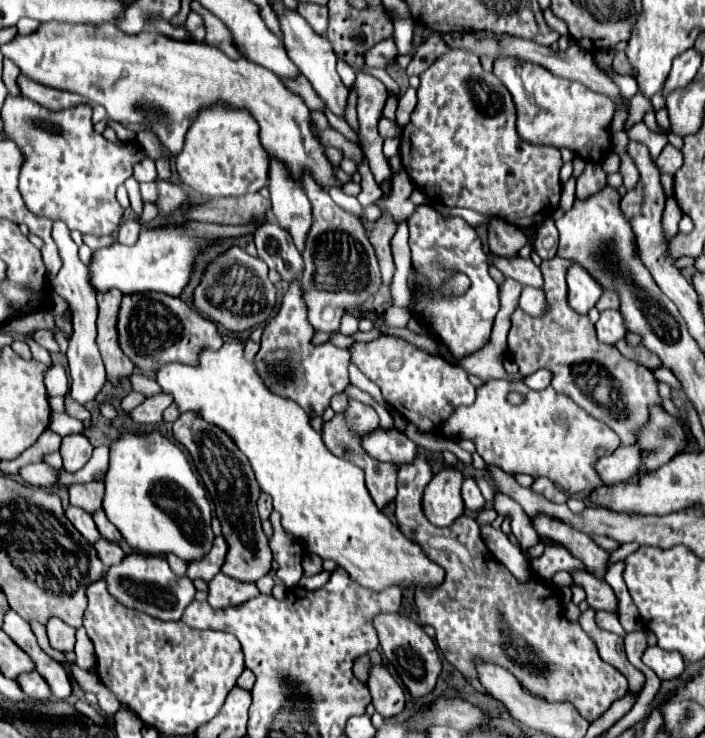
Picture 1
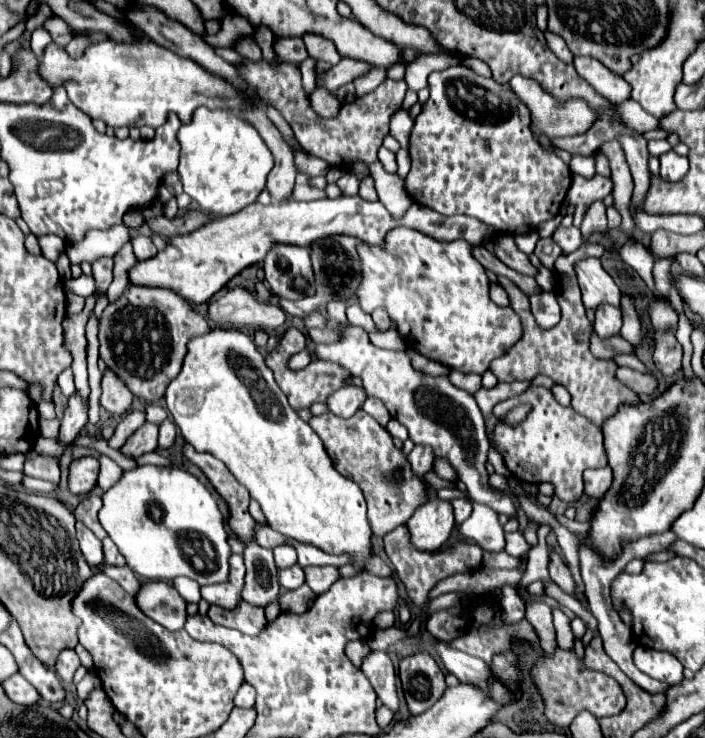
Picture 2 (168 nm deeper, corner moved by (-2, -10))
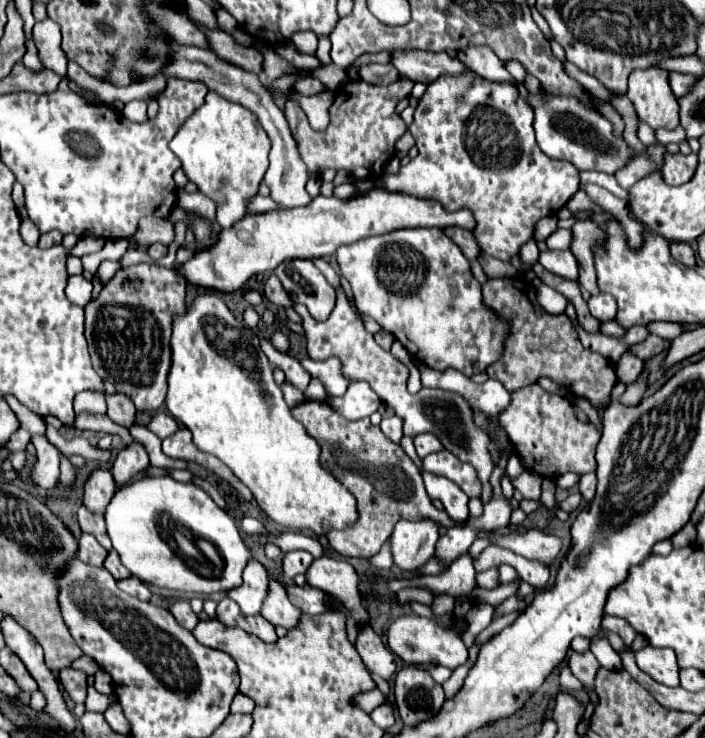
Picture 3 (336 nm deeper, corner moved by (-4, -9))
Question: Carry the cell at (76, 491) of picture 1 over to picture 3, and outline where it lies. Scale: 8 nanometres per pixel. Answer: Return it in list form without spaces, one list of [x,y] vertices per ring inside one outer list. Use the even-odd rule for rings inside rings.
[[[85,507],[79,509],[79,527],[83,533],[89,533],[93,535],[107,551],[111,551],[111,539],[105,531],[105,521],[101,515],[95,515],[91,511],[87,511]]]

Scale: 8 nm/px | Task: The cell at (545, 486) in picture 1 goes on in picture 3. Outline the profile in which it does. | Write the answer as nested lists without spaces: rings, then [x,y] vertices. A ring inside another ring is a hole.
[[[531,471],[521,473],[519,477],[511,479],[513,487],[525,497],[525,499],[539,499],[541,497],[541,483],[543,479],[539,475],[533,475]]]

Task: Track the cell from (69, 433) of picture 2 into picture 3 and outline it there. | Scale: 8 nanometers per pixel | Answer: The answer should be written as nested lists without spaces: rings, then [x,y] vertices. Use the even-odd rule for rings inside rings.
[[[33,437],[33,445],[37,449],[37,461],[29,471],[31,481],[41,489],[53,489],[59,481],[61,451],[53,443],[49,443],[45,437]]]

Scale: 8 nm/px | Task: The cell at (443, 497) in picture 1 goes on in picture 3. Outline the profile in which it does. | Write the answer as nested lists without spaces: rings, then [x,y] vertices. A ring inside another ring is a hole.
[[[401,519],[389,537],[393,565],[399,571],[415,571],[423,567],[433,557],[437,539],[439,539],[437,523]]]

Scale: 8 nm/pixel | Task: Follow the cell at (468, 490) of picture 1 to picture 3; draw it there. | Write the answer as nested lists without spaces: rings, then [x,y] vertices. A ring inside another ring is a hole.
[[[423,471],[423,481],[425,481],[429,497],[439,499],[453,521],[463,521],[469,517],[469,509],[467,509],[469,497],[453,481],[427,471]]]

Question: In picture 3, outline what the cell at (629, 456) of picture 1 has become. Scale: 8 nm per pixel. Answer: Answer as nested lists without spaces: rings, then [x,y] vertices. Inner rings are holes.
[[[585,473],[585,475],[581,477],[581,481],[579,481],[579,491],[581,491],[581,495],[583,495],[585,501],[591,501],[591,499],[593,499],[593,495],[595,495],[595,485],[597,485],[595,473]]]

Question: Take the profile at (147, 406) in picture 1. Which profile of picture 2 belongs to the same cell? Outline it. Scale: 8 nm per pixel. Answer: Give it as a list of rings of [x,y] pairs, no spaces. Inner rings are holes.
[[[145,422],[127,442],[125,446],[121,448],[121,454],[129,456],[129,458],[137,458],[145,452],[153,452],[157,448],[157,432],[159,432],[159,426],[157,424],[151,424],[151,422]]]

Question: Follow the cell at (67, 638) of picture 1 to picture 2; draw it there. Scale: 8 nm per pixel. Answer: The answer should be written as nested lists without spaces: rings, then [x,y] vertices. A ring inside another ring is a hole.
[[[63,650],[61,654],[59,654],[59,660],[55,662],[55,672],[59,674],[59,678],[63,680],[63,682],[71,682],[71,678],[73,678],[73,674],[75,674],[75,670],[79,668],[79,656],[75,654],[75,650]]]

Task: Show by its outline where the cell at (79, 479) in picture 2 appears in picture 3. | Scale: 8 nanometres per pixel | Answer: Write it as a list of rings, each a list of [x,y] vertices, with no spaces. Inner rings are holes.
[[[95,469],[85,483],[83,505],[97,515],[105,515],[109,501],[113,499],[117,487],[109,469]]]

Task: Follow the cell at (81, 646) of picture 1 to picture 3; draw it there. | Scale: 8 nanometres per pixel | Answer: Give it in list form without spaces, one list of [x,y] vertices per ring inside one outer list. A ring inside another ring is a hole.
[[[89,687],[87,699],[85,699],[85,707],[87,707],[87,711],[103,713],[113,701],[117,701],[115,695],[103,695],[103,693],[99,693],[95,687]]]

